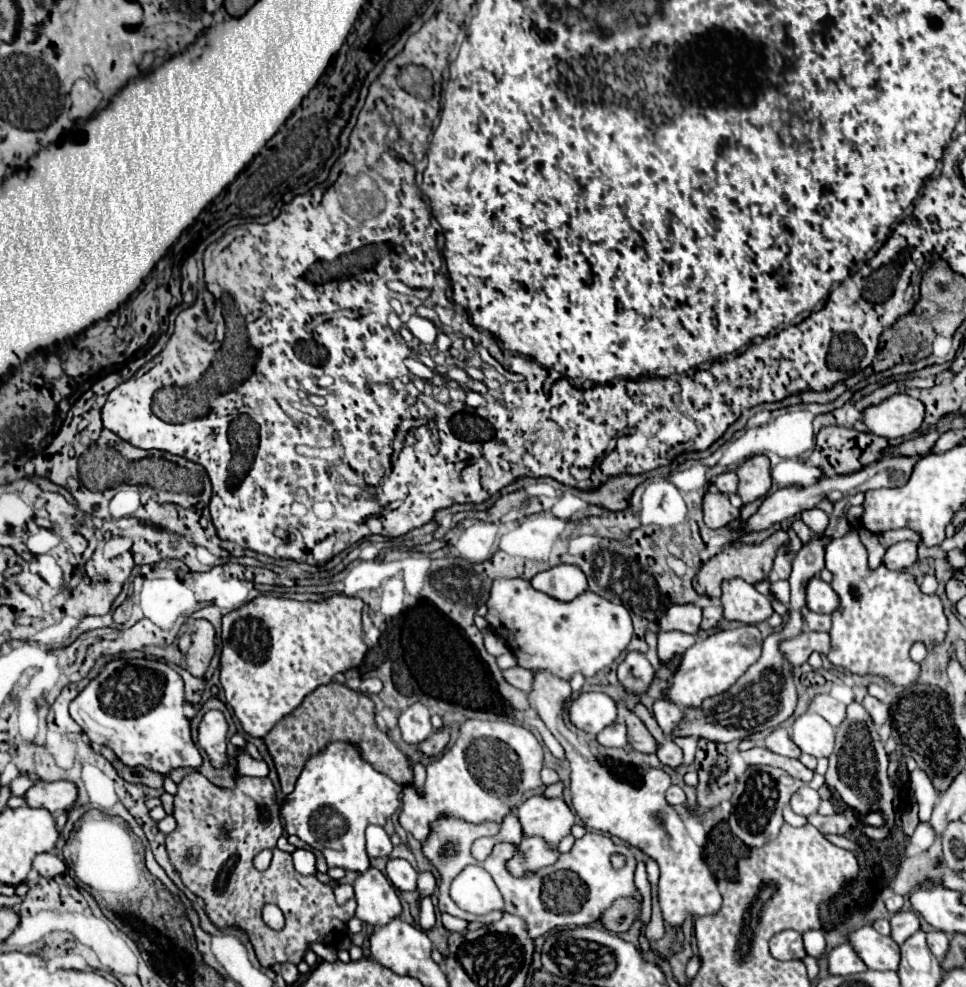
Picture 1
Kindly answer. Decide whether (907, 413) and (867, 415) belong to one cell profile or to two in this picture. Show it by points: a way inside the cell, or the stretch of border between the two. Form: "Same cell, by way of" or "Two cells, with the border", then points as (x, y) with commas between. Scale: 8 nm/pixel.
Same cell, by way of (887, 412)

